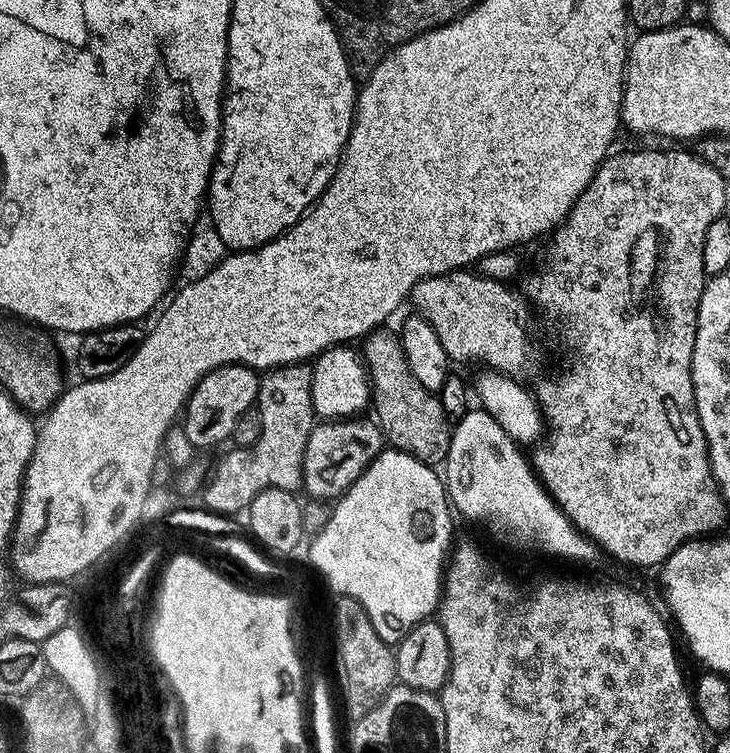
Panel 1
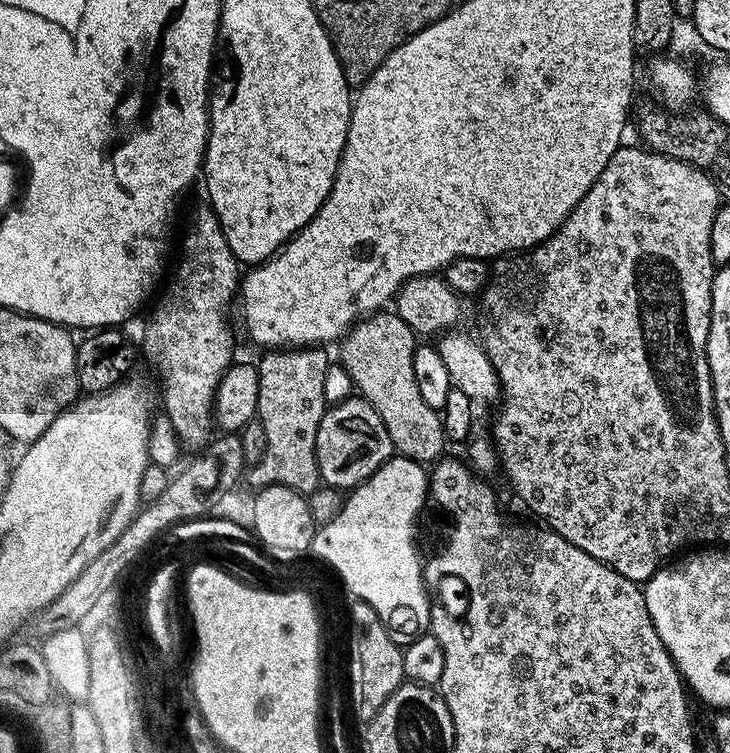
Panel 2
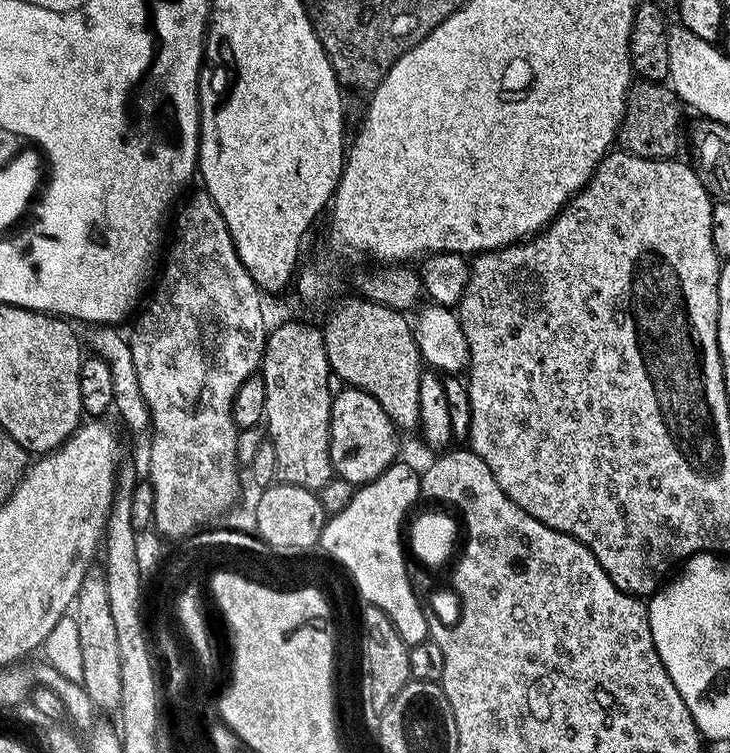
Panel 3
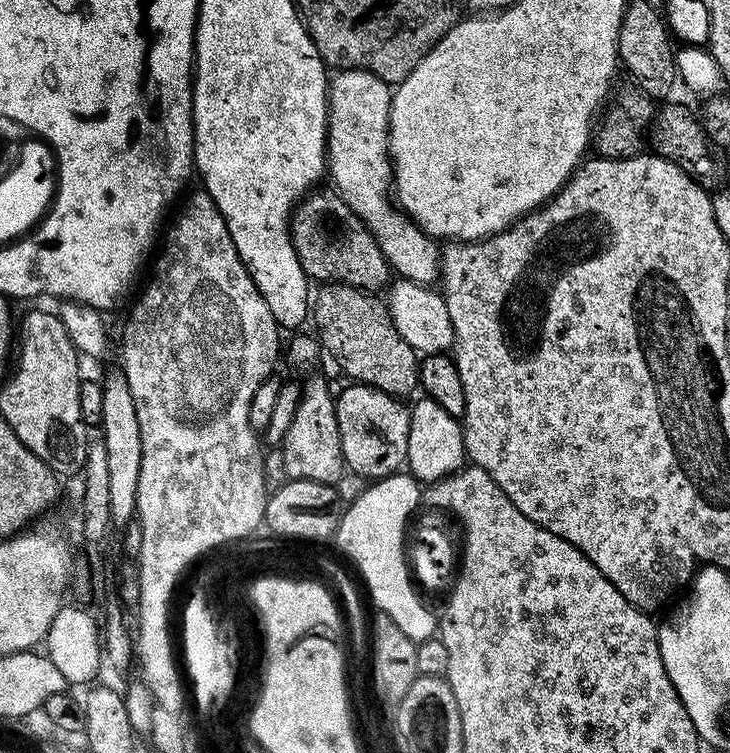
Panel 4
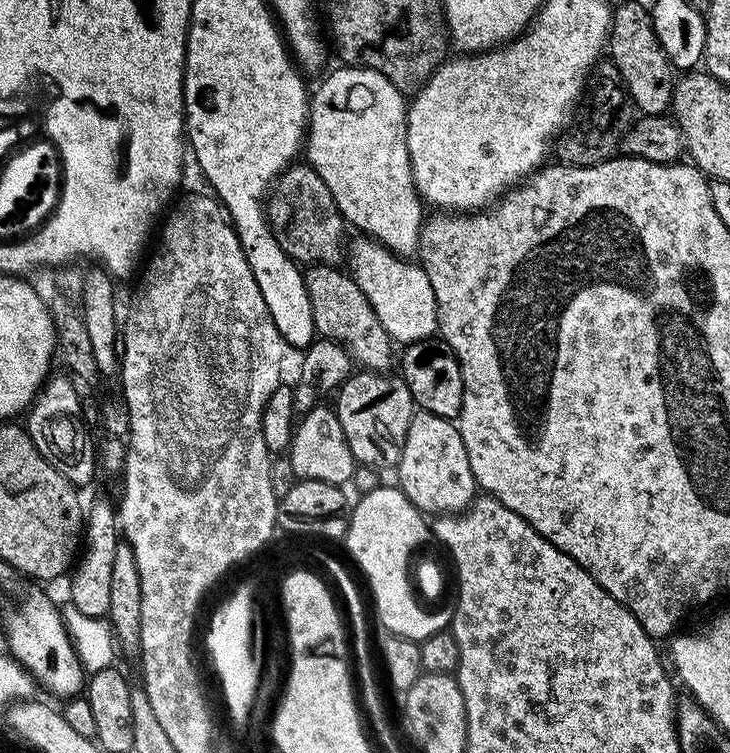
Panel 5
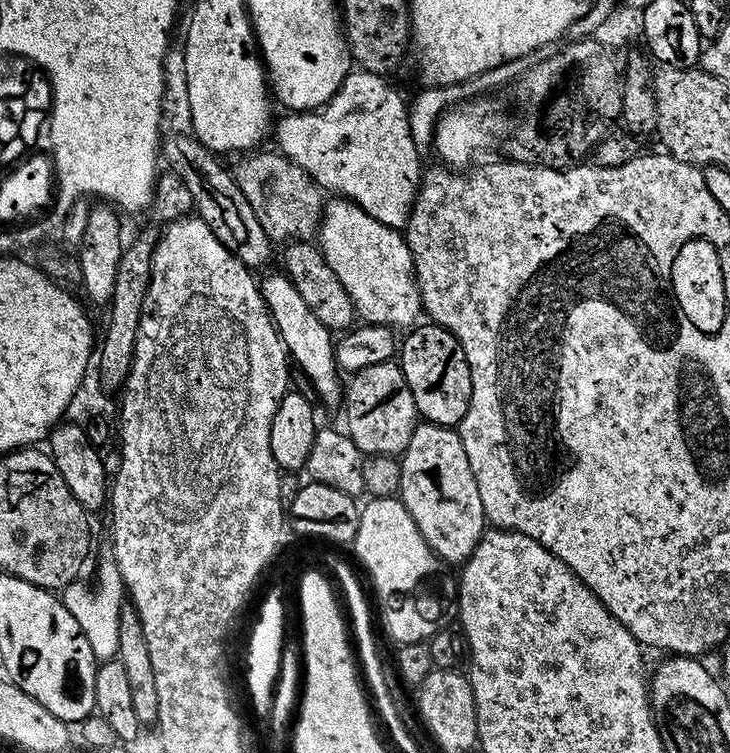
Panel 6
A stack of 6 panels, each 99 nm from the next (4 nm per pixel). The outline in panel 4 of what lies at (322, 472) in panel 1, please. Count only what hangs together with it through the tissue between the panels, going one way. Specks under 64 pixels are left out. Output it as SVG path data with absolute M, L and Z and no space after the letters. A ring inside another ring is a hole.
M352 382L344 391L335 397L336 417L338 418L338 434L342 438L342 454L347 471L357 472L365 478L383 478L391 476L396 468L408 459L408 439L410 438L409 409L403 408L401 401L382 390L372 388L368 384Z

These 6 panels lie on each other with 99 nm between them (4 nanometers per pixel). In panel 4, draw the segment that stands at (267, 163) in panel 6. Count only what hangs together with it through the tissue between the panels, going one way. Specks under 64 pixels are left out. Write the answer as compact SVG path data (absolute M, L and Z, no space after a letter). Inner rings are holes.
M313 190L307 193L292 210L292 245L302 262L302 270L313 281L349 284L365 290L380 290L376 289L380 287L383 289L389 283L390 269L388 259L382 254L378 242L372 237L367 226L352 213L348 203L340 195L332 190L320 191Z

